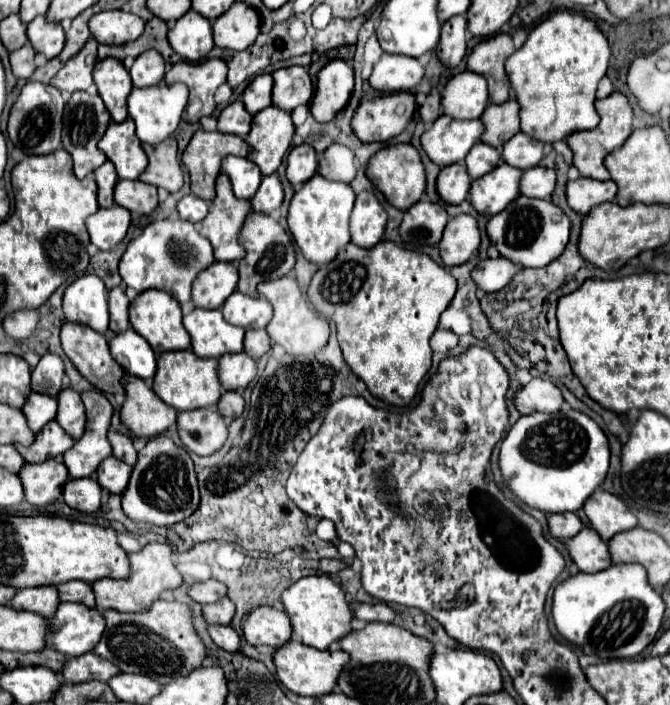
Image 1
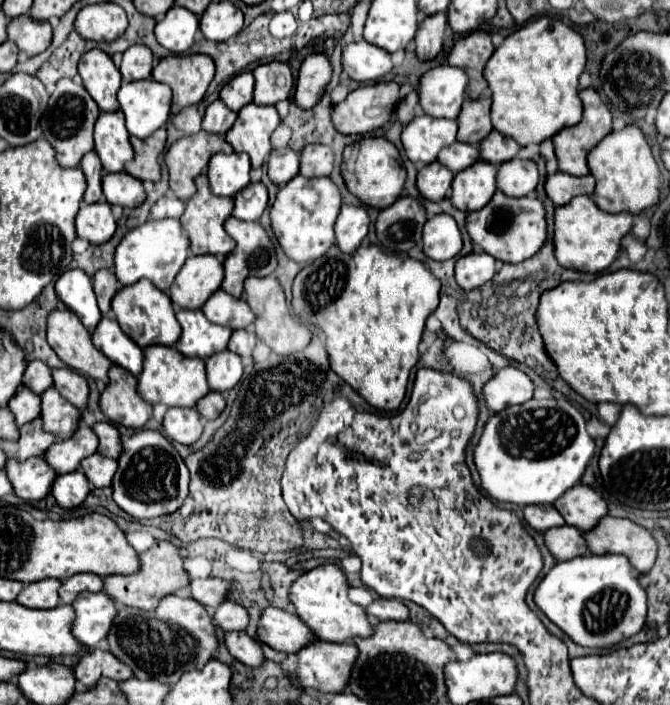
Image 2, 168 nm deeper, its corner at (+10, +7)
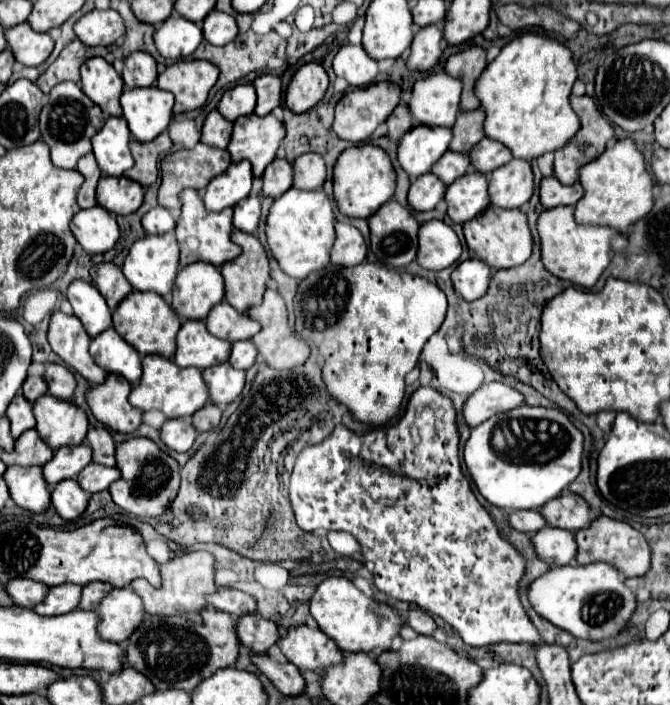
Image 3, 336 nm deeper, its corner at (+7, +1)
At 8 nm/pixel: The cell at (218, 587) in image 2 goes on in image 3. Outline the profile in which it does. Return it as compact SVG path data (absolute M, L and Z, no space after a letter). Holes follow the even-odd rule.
M222 587L222 589L214 591L212 595L208 595L206 603L214 609L230 613L232 617L240 617L240 615L256 611L256 601L248 593L230 589L230 587Z

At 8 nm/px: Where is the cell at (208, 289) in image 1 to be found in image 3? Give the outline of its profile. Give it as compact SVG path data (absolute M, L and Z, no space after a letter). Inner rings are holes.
M196 261L180 269L180 275L176 277L174 289L172 289L172 307L174 311L184 319L206 319L208 311L222 301L224 297L224 279L220 275L220 269L212 263Z

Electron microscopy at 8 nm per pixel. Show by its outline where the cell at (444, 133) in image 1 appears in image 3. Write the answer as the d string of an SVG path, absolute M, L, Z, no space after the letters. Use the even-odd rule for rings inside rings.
M418 125L400 139L398 161L410 179L416 179L432 171L434 163L448 151L450 141L452 129Z

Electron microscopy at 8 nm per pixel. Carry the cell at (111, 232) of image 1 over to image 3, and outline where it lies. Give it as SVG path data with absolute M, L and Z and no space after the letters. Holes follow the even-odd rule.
M98 205L80 209L72 217L70 229L82 249L88 253L106 253L120 237L116 217Z

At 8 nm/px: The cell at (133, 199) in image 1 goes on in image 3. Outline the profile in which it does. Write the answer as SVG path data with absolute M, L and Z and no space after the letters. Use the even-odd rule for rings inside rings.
M102 177L96 189L98 205L116 215L134 213L144 201L144 189L140 183L128 177Z

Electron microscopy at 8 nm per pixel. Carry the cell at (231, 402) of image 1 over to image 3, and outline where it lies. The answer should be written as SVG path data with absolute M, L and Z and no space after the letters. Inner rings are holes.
M206 403L200 411L194 413L194 427L198 431L210 431L210 429L218 427L220 417L222 417L220 407L216 407L214 403Z

